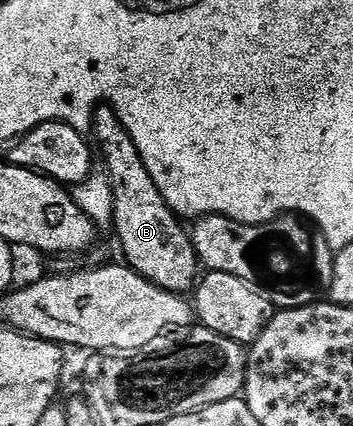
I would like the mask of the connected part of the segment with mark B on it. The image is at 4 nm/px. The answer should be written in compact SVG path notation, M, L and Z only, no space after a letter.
M107 106L97 108L92 118L91 139L100 143L100 152L104 155L104 164L108 181L112 184L112 210L114 213L114 233L120 239L120 248L124 251L123 259L127 267L133 268L142 278L146 278L154 286L167 292L188 294L195 289L198 277L202 272L202 265L196 256L192 245L192 238L187 227L183 228L181 217L162 198L158 186L154 186L154 178L150 178L150 170L146 170L146 162L142 162L142 154L138 154L138 146L134 146L134 138L122 126L116 111Z

